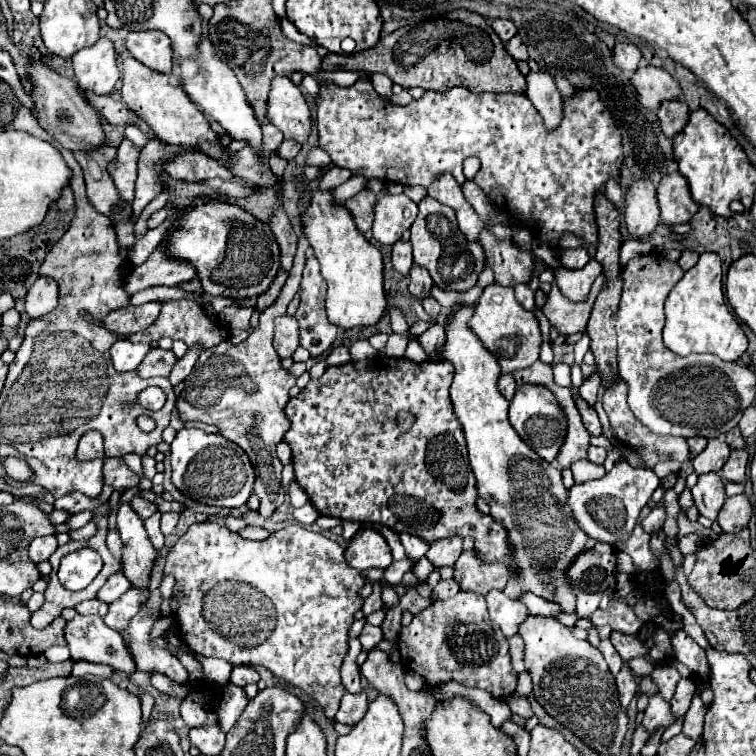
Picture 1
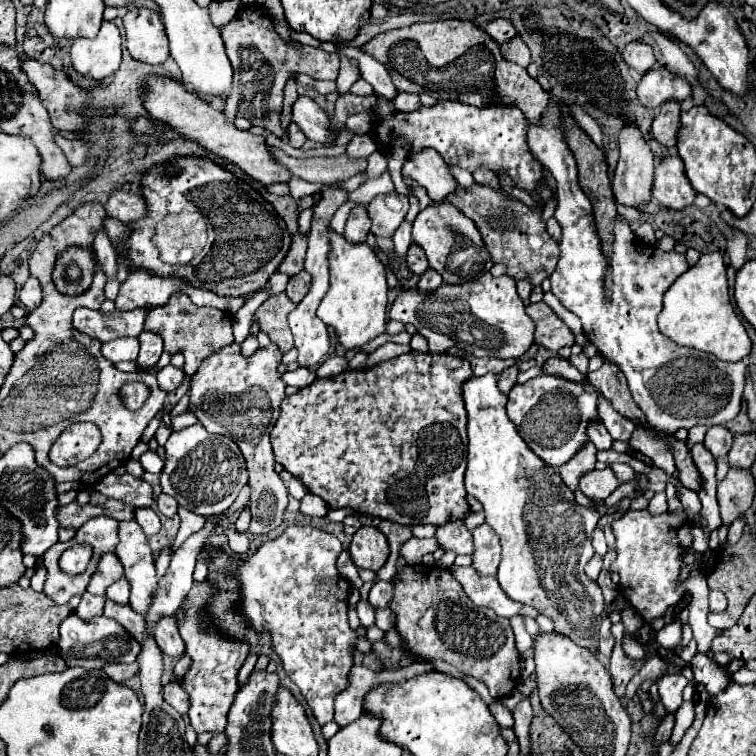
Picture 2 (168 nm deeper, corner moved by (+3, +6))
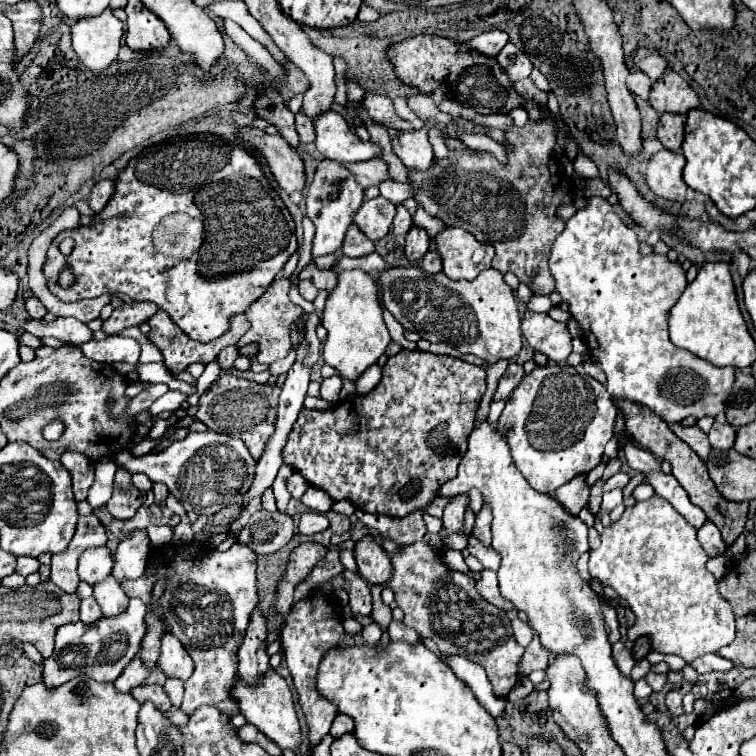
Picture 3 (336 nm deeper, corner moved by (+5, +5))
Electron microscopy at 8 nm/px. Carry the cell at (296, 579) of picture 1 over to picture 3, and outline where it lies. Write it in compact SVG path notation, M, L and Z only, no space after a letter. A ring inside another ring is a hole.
M306 541L300 543L292 553L290 559L286 563L286 569L282 573L282 579L276 583L274 587L274 609L280 613L282 617L282 627L280 627L280 643L282 643L282 651L288 663L288 671L294 679L294 687L300 695L300 705L304 709L306 715L306 723L310 727L310 745L320 743L320 739L330 731L330 725L334 721L334 717L338 715L338 707L334 701L326 699L324 695L318 693L316 689L316 675L318 675L318 667L322 657L336 649L336 647L344 647L344 637L346 631L342 627L342 613L340 613L340 603L338 599L334 601L334 593L330 591L312 591L310 595L306 595L304 599L292 603L292 595L294 589L310 575L310 571L326 557L328 549L316 541Z

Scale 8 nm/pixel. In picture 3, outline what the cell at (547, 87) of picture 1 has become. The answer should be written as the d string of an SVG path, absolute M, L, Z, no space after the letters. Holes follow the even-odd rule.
M586 199L586 205L566 221L564 231L552 245L550 271L556 281L556 293L560 293L562 301L568 303L570 315L580 323L582 337L590 349L590 355L600 361L608 377L606 389L612 397L642 403L666 423L680 423L686 417L718 417L726 411L736 369L716 367L706 359L700 359L694 353L676 347L668 339L666 313L688 285L684 267L660 253L642 255L636 233L614 213L614 207L606 199Z

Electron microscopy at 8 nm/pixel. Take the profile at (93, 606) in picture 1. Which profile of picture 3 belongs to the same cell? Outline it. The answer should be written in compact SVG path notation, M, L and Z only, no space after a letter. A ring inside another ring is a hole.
M94 597L82 599L82 603L80 603L80 621L88 625L88 623L96 623L100 617L102 617L102 613L100 613L100 605L96 603L96 599Z

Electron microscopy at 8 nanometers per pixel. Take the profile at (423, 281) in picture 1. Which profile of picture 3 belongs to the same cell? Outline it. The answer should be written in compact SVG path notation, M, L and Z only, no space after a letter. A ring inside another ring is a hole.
M412 225L412 229L410 229L408 235L406 235L406 243L404 243L406 259L408 259L410 263L416 263L416 261L420 261L428 251L430 251L430 237L426 235L424 229Z

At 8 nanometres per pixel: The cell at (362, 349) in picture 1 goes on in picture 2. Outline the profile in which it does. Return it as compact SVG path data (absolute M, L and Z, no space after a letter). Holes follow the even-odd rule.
M328 358L318 370L316 370L316 374L320 376L320 378L334 378L334 376L338 376L340 372L346 372L348 370L348 362L344 360L344 358Z

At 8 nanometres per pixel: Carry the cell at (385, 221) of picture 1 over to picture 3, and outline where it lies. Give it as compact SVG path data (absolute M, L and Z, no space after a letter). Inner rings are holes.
M380 195L376 199L362 203L358 213L354 215L354 223L366 233L368 239L378 241L388 235L394 215L396 215L396 205Z

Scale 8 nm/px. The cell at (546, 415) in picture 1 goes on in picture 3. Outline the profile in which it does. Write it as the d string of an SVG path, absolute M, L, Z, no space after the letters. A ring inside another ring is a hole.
M548 363L524 375L498 419L498 429L506 435L526 481L542 493L552 493L578 471L588 473L600 463L604 445L614 435L616 415L618 409L602 383L570 365Z

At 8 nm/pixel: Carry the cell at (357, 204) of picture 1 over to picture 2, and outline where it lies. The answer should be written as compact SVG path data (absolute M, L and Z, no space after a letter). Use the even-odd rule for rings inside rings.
M356 206L350 212L350 216L348 216L344 236L348 238L348 242L360 244L360 242L366 242L368 232L370 232L370 218L366 214L366 208L364 206Z

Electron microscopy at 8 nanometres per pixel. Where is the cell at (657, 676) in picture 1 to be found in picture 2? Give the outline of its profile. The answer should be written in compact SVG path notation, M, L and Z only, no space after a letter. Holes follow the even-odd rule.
M668 674L662 680L658 680L658 694L660 694L660 702L664 704L666 712L676 712L678 706L684 702L682 690L686 684L688 684L688 680L684 676L676 676L676 674Z

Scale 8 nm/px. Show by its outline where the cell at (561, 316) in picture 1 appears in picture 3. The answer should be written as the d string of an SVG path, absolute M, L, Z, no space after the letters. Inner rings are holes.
M526 311L522 319L522 333L536 351L544 353L554 363L564 363L572 351L572 337L566 323L554 321L548 313Z

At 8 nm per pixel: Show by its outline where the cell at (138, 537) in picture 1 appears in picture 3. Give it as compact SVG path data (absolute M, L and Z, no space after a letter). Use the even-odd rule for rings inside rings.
M166 633L162 639L162 651L160 651L158 667L168 677L180 677L184 681L192 675L192 669L194 669L192 659L186 653L186 649L182 647L182 643L178 641L178 637L174 637L172 633Z

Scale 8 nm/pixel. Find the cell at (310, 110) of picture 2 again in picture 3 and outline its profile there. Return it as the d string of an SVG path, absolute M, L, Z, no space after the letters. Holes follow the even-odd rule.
M328 109L314 117L314 129L316 129L316 149L326 157L340 163L354 163L354 161L366 161L378 157L380 149L372 145L370 141L362 141L358 135L350 131L350 125L346 119Z

